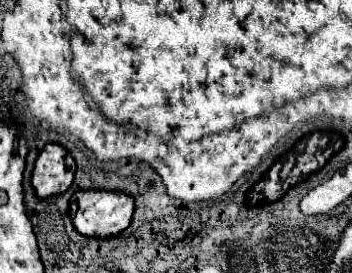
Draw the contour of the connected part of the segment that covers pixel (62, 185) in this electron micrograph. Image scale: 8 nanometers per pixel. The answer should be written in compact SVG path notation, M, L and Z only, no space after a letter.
M46 144L32 172L34 194L40 200L64 194L74 180L74 170L74 158L66 148L60 144Z

